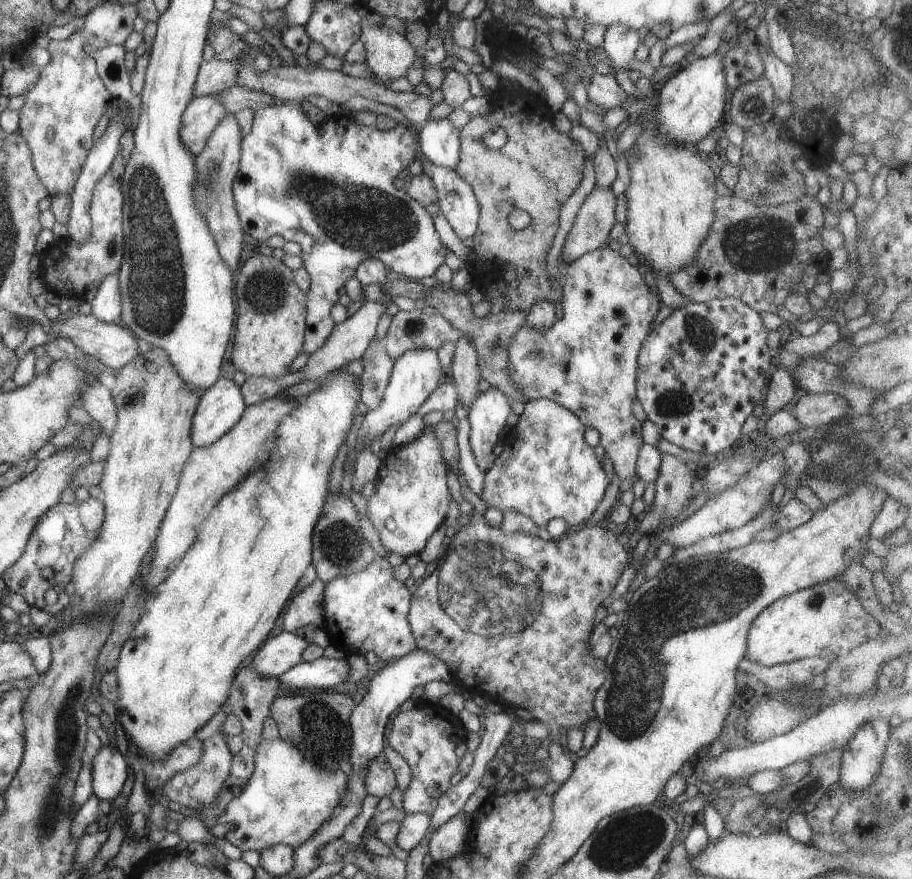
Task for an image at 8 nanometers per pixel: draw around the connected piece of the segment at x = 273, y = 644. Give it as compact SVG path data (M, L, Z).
M281 631L268 638L255 650L251 658L251 668L257 676L277 678L301 662L301 654L307 640L293 632Z

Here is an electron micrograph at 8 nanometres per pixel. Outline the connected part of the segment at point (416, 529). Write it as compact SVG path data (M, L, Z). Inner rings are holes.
M423 427L416 438L390 448L381 460L374 481L374 492L366 502L365 518L377 530L386 551L407 557L423 550L425 542L445 519L451 495L447 484L447 465L431 427Z

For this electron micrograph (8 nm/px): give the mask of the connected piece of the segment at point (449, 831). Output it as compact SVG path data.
M453 816L449 820L433 828L427 836L428 854L433 863L445 862L449 858L464 852L463 846L467 842L468 827L463 822L464 816Z

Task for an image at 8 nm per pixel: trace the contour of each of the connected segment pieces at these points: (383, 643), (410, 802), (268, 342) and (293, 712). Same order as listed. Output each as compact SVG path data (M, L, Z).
M375 551L375 558L359 572L347 576L335 576L324 582L323 586L323 630L329 636L329 644L337 646L339 650L349 654L363 656L365 652L374 652L379 662L391 661L409 654L416 648L414 636L407 622L407 613L410 605L411 589L402 582L393 578L393 568Z
M417 701L409 710L400 711L391 720L388 745L411 770L411 782L402 794L404 813L419 813L431 816L435 812L439 796L449 788L449 778L457 771L455 746L465 738L466 731L456 722L455 714L447 713L439 704Z
M256 252L247 258L239 275L235 276L235 334L231 348L231 362L245 377L256 376L277 380L289 372L289 367L303 348L306 317L306 294L293 282L292 270L283 262Z
M315 689L296 692L280 691L271 701L268 715L278 726L279 738L293 742L293 746L303 754L303 758L331 772L331 770L337 770L341 760L350 763L349 714L353 707L353 700L348 694Z

